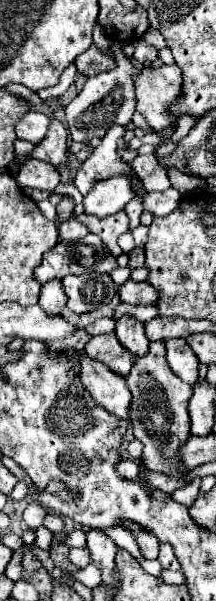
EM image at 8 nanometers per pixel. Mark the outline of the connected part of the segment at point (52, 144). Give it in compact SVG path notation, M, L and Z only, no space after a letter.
M52 118L52 122L50 122L50 128L48 128L46 138L34 148L32 158L44 160L44 162L52 164L54 168L66 166L66 160L68 160L66 128L56 118Z

